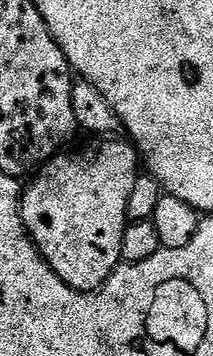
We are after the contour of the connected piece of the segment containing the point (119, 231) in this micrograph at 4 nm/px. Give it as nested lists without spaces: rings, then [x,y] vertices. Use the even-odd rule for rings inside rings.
[[[128,140],[97,141],[77,154],[61,152],[51,162],[44,163],[27,183],[20,200],[20,215],[32,243],[54,268],[54,272],[70,288],[91,294],[105,286],[108,278],[121,265],[122,236],[127,228],[130,192],[142,173],[142,158],[135,145]]]

